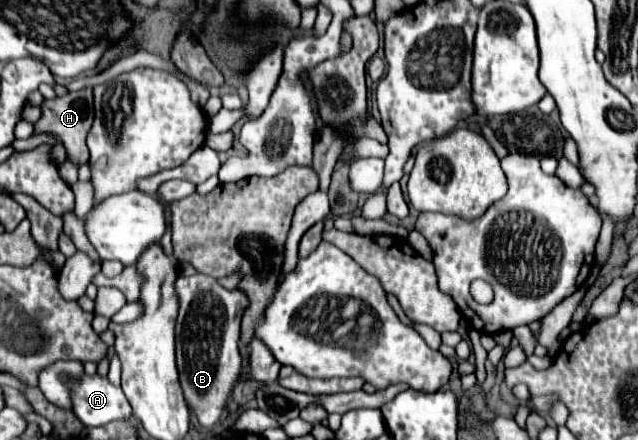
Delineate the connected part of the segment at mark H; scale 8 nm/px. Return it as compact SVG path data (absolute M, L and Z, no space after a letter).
M85 88L79 92L67 92L65 96L55 98L55 100L45 100L43 102L43 116L35 124L35 134L41 134L41 132L55 134L61 140L61 144L65 146L67 158L77 168L81 168L89 160L85 138L91 130L91 124L93 124L93 92L91 92L91 88Z

